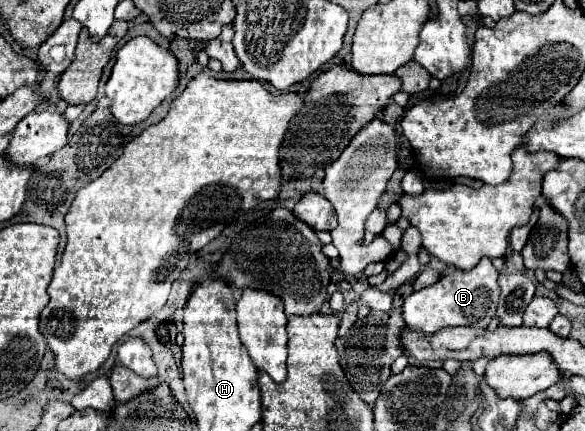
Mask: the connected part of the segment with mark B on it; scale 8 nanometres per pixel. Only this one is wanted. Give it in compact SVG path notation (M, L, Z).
M483 257L471 271L455 271L441 281L423 287L419 291L413 291L403 301L403 319L407 323L407 329L421 331L421 333L435 333L441 327L481 327L485 329L489 321L495 317L497 301L499 301L499 285L497 285L497 269L493 267L491 259Z

